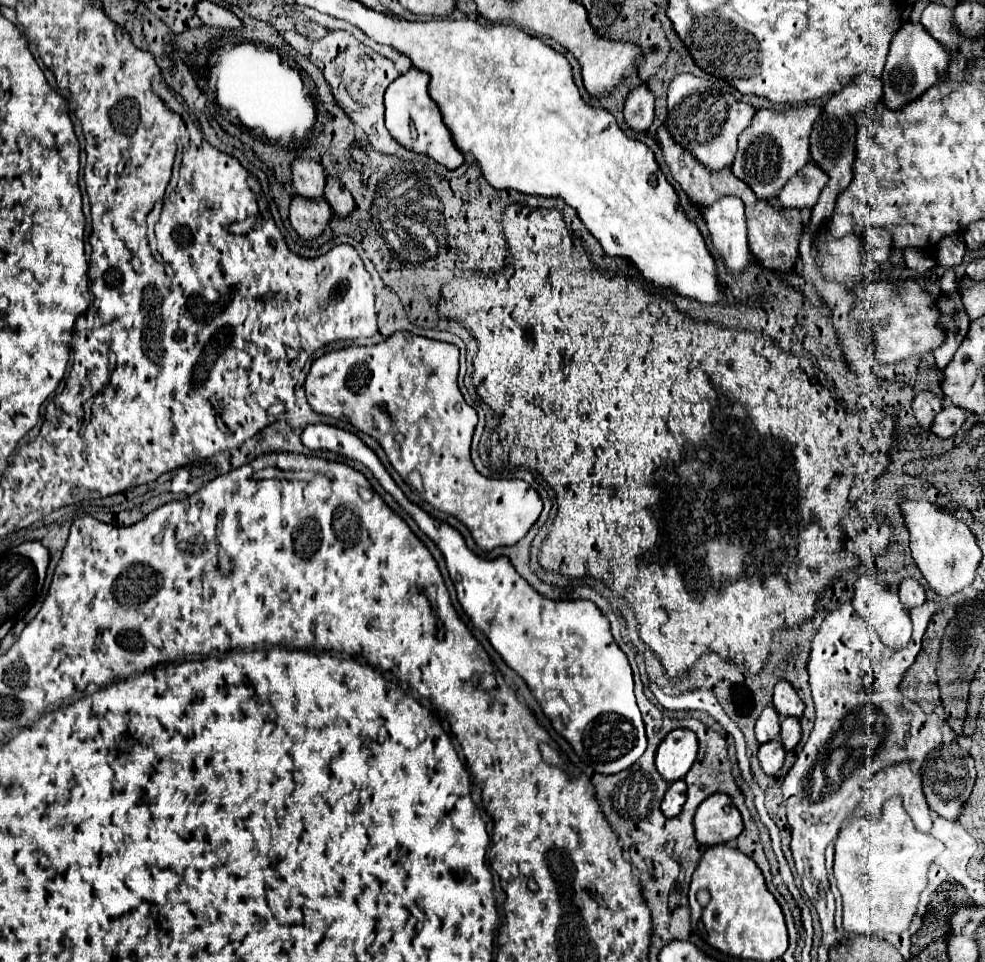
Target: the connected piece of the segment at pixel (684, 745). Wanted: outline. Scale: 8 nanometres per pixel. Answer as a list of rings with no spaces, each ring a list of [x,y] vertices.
[[[675,729],[661,741],[655,755],[655,767],[667,783],[673,783],[685,777],[695,757],[697,757],[695,733],[689,729]]]

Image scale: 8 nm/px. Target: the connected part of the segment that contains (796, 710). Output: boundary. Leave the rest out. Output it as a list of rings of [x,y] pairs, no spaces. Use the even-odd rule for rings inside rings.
[[[779,681],[775,685],[775,693],[773,693],[773,707],[777,709],[777,713],[781,717],[793,715],[793,717],[801,717],[803,715],[803,701],[799,699],[797,691],[793,689],[793,685],[789,681]]]

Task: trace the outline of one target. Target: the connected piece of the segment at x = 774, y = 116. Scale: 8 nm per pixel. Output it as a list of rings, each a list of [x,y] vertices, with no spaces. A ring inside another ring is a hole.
[[[817,105],[791,107],[781,113],[775,109],[759,109],[751,121],[751,125],[739,135],[739,151],[731,165],[731,171],[745,181],[753,193],[771,201],[783,189],[789,177],[801,171],[809,161],[809,137],[813,129],[813,121],[819,117],[821,109]],[[783,167],[783,169],[781,169]]]

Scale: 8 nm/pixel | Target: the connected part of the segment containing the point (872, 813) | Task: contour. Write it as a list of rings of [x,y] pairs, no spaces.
[[[909,761],[881,769],[869,779],[867,785],[869,787],[865,799],[861,801],[861,809],[869,817],[879,817],[883,803],[893,795],[901,795],[903,807],[913,819],[915,827],[923,833],[931,829],[931,813],[921,789],[921,779],[911,771]]]

